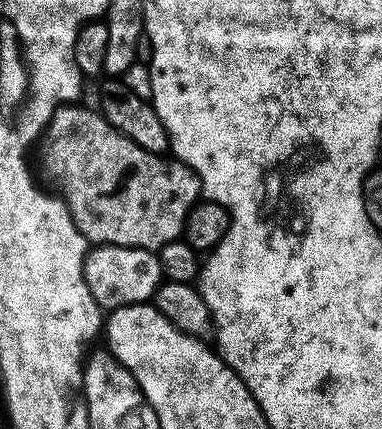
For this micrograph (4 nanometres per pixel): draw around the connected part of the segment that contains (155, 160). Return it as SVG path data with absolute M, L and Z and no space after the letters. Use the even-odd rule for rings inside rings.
M66 105L64 107L58 107L57 112L59 112L59 117L55 117L55 121L50 121L48 127L50 129L61 129L61 131L53 131L53 133L43 133L43 141L51 141L51 170L48 171L48 174L52 176L52 178L57 178L59 182L61 182L61 191L60 194L63 196L64 201L66 205L69 207L69 211L71 214L73 214L73 224L78 227L78 229L85 234L86 240L90 244L93 245L104 245L107 243L110 243L111 245L119 245L120 247L138 247L139 249L143 249L144 251L152 251L154 253L160 252L160 249L163 245L167 245L168 243L174 243L175 240L182 238L183 232L185 230L185 222L187 221L187 217L189 216L189 211L193 206L195 206L196 203L199 202L199 200L202 198L201 194L201 181L198 179L197 174L193 172L193 170L190 169L190 167L187 166L186 163L182 163L178 161L176 158L173 157L162 157L162 156L155 156L151 157L151 152L147 149L143 149L139 145L135 145L135 141L131 141L131 137L127 137L123 133L119 133L119 129L115 129L108 123L108 121L105 119L104 115L101 114L100 110L94 109L93 111L89 107L81 107L82 105ZM123 171L127 171L125 175L123 175L123 191L117 191L113 197L109 197L109 195L99 195L99 191L97 191L97 185L101 185L101 187L105 187L105 193L109 193L109 189L111 189L111 185L115 185L117 183L117 179L121 177L121 173Z

